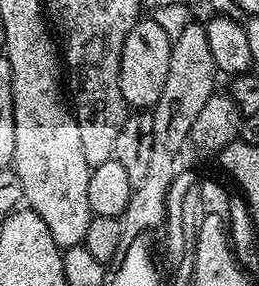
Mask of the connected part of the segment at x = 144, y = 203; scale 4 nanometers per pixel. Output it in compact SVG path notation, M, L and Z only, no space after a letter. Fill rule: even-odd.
M190 23L187 28L172 40L170 66L167 71L167 80L163 85L163 92L153 106L152 122L154 134L152 135L152 147L147 157L147 168L144 177L133 188L128 207L124 209L121 217L122 240L113 260L109 261L108 268L117 270L125 260L125 255L133 241L148 234L159 225L166 222L167 195L172 181L177 174L175 161L183 147L188 142L191 127L199 112L203 109L207 99L216 90L215 75L218 68L211 56L211 49L207 44L207 35L202 24Z

